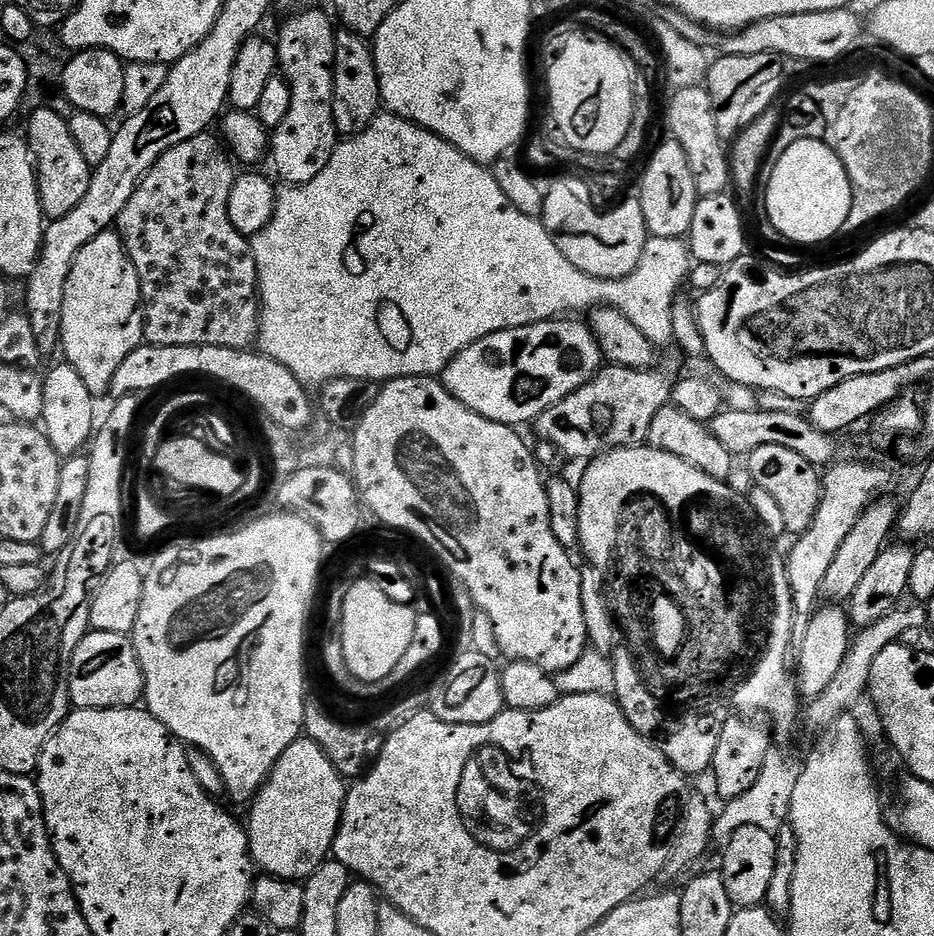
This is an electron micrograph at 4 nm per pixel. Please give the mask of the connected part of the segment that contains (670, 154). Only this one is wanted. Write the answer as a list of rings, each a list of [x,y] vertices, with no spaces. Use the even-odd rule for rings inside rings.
[[[674,142],[667,143],[653,154],[652,161],[649,162],[648,169],[645,170],[644,177],[640,180],[638,199],[642,206],[649,236],[684,238],[692,229],[698,193],[682,146]]]

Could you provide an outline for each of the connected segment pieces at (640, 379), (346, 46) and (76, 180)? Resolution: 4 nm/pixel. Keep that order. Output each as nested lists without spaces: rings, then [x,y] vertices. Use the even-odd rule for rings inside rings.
[[[605,367],[596,379],[583,384],[574,394],[570,394],[562,402],[543,412],[534,421],[534,429],[536,428],[537,434],[542,439],[549,440],[558,451],[565,452],[572,460],[584,460],[583,462],[591,462],[597,456],[602,456],[614,448],[639,448],[647,441],[650,424],[654,422],[654,414],[669,407],[672,398],[673,381],[667,380],[662,373],[656,371]]]
[[[340,30],[336,33],[336,65],[332,68],[334,94],[332,95],[332,117],[337,133],[341,137],[362,134],[374,122],[381,111],[380,83],[376,63],[372,57],[372,45],[365,37],[355,32]]]
[[[38,108],[31,113],[28,120],[26,139],[32,149],[32,159],[36,165],[36,178],[40,182],[40,204],[49,221],[66,218],[82,198],[86,198],[86,190],[90,190],[93,165],[82,158],[82,150],[78,150],[78,142],[74,142],[74,134],[70,134],[67,119],[54,108]]]

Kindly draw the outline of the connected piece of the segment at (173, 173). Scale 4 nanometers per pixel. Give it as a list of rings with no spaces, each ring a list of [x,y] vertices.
[[[201,134],[166,150],[145,174],[114,225],[140,279],[144,338],[154,346],[222,346],[248,350],[258,340],[258,270],[249,237],[234,230],[234,222],[230,222],[228,203],[237,173],[232,172],[229,153],[217,137],[216,140],[212,134]]]

